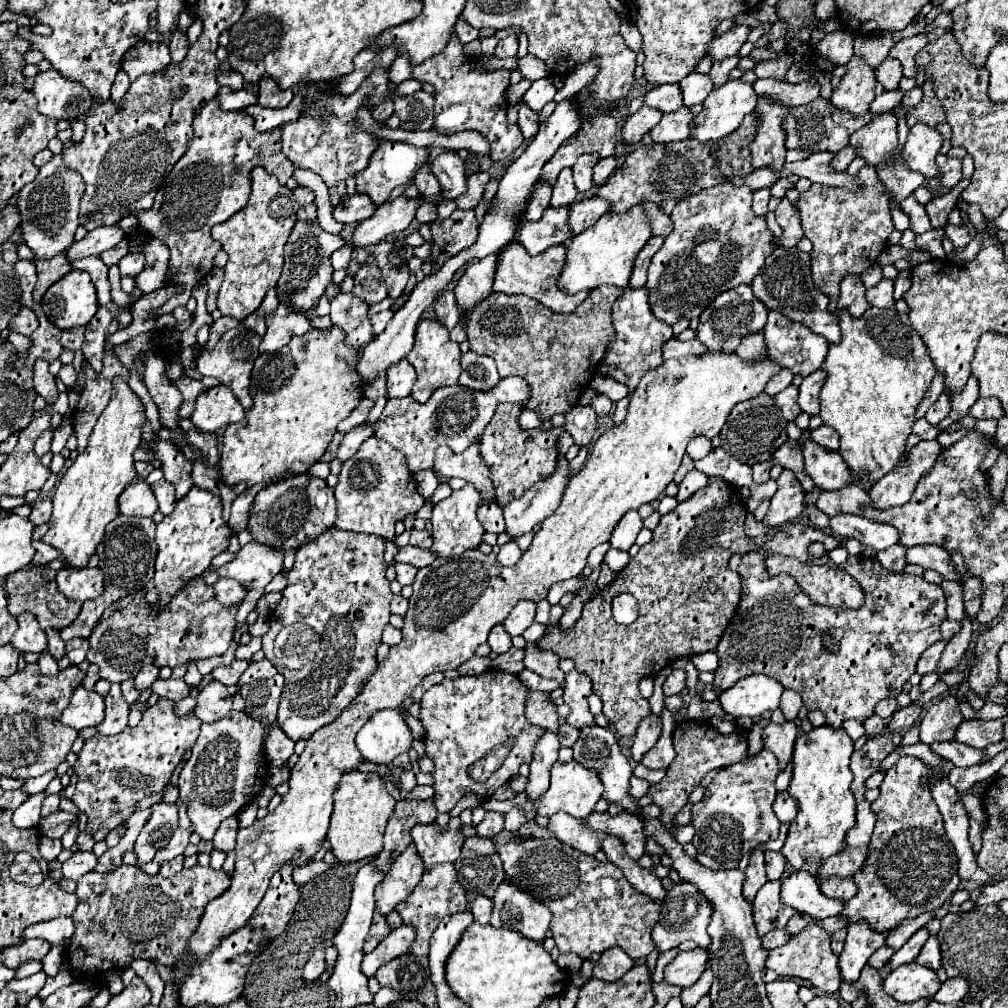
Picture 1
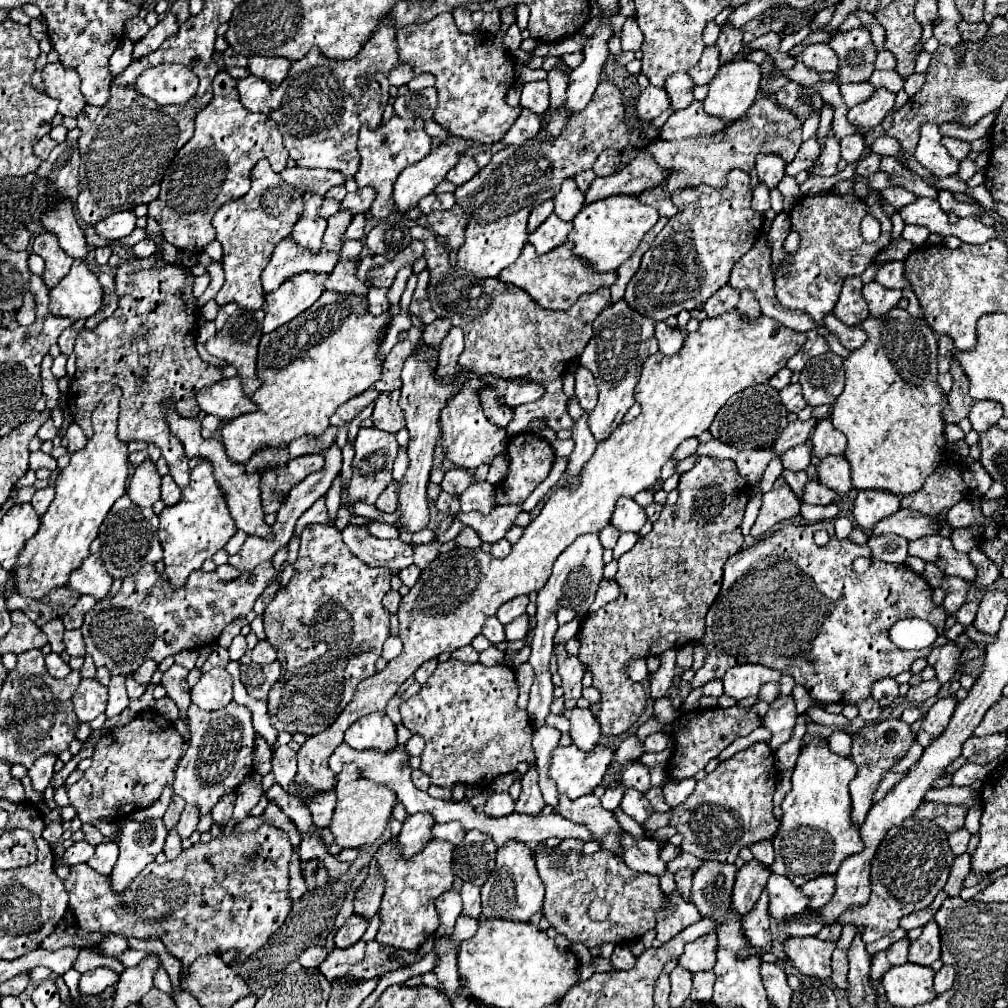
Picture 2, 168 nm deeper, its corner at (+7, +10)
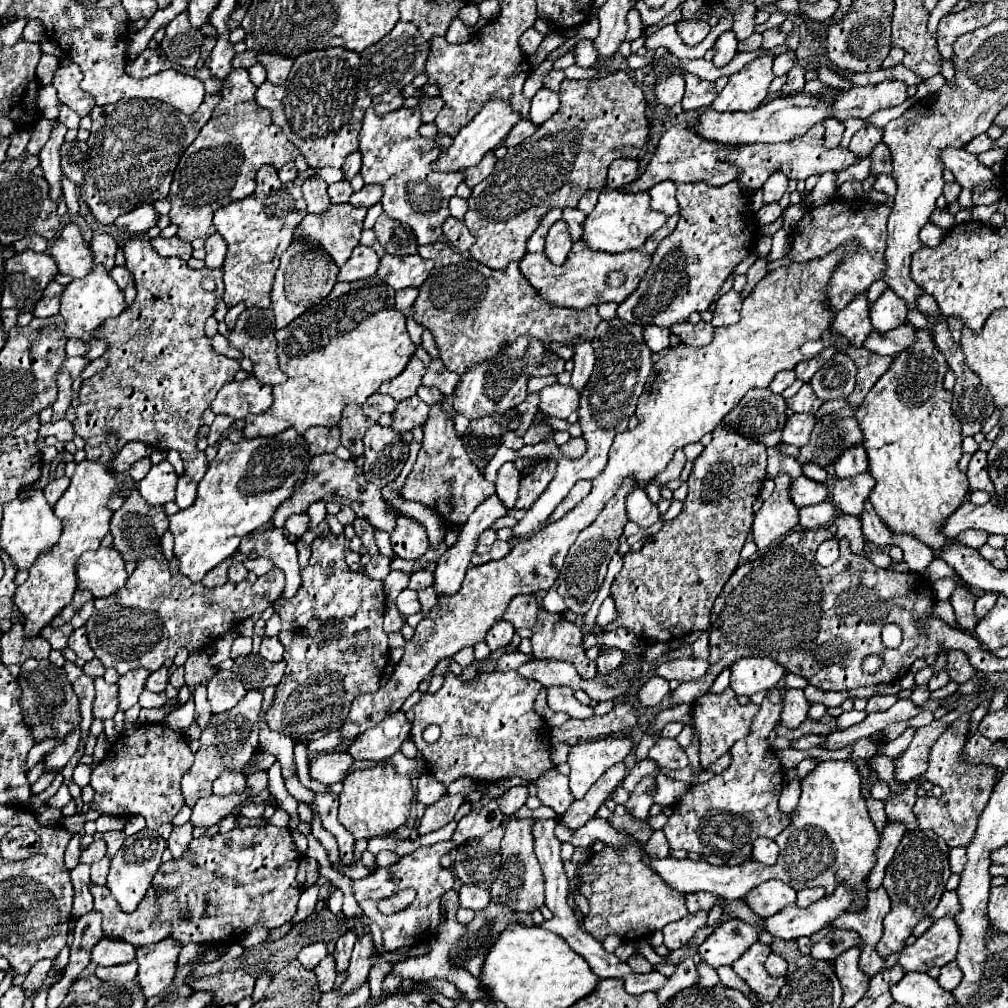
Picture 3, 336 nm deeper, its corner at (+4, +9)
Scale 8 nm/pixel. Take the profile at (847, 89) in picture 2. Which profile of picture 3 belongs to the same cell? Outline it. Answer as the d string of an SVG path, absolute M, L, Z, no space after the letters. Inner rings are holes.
M818 65L818 79L824 83L824 85L830 85L830 87L836 87L836 89L850 89L852 81L846 81L842 79L834 69L828 69L826 65Z

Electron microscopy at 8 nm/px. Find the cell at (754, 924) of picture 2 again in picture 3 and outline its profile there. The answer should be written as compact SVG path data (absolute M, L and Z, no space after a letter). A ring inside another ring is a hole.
M756 943L752 945L738 961L734 961L734 971L736 975L750 987L750 991L756 993L756 999L760 1003L772 1003L780 991L780 987L786 983L784 977L774 979L766 973L764 963L766 957L770 955L770 947Z

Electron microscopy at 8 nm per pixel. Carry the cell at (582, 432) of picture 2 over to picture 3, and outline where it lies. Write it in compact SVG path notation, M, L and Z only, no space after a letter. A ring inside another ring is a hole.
M578 481L572 489L570 489L570 493L568 493L568 497L554 509L554 513L550 515L550 523L554 523L554 521L560 521L570 509L574 509L588 493L590 493L590 489L592 489L592 485L590 485L590 481Z

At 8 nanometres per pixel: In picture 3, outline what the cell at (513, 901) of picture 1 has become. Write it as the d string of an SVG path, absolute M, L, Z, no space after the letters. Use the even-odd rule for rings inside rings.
M512 817L506 823L506 835L500 843L500 853L502 853L502 867L498 873L498 879L492 885L492 897L496 901L502 901L504 905L512 909L522 909L526 913L532 913L544 905L544 879L542 879L542 869L538 865L538 859L534 857L534 837L530 833L532 825L536 819L526 817L526 819L516 819Z

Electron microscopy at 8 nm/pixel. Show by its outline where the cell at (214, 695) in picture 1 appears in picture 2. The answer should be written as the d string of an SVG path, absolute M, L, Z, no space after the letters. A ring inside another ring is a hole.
M225 668L205 672L191 688L191 702L201 710L219 710L231 702L233 680Z

